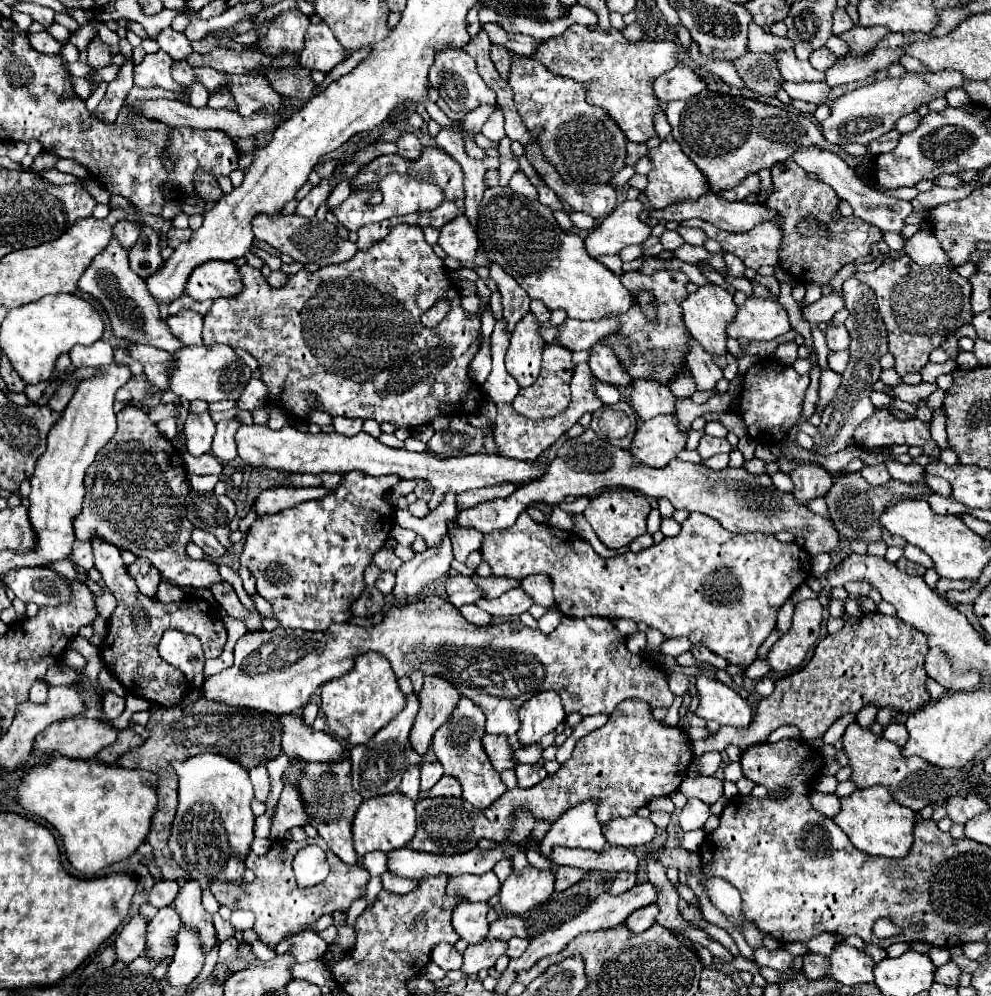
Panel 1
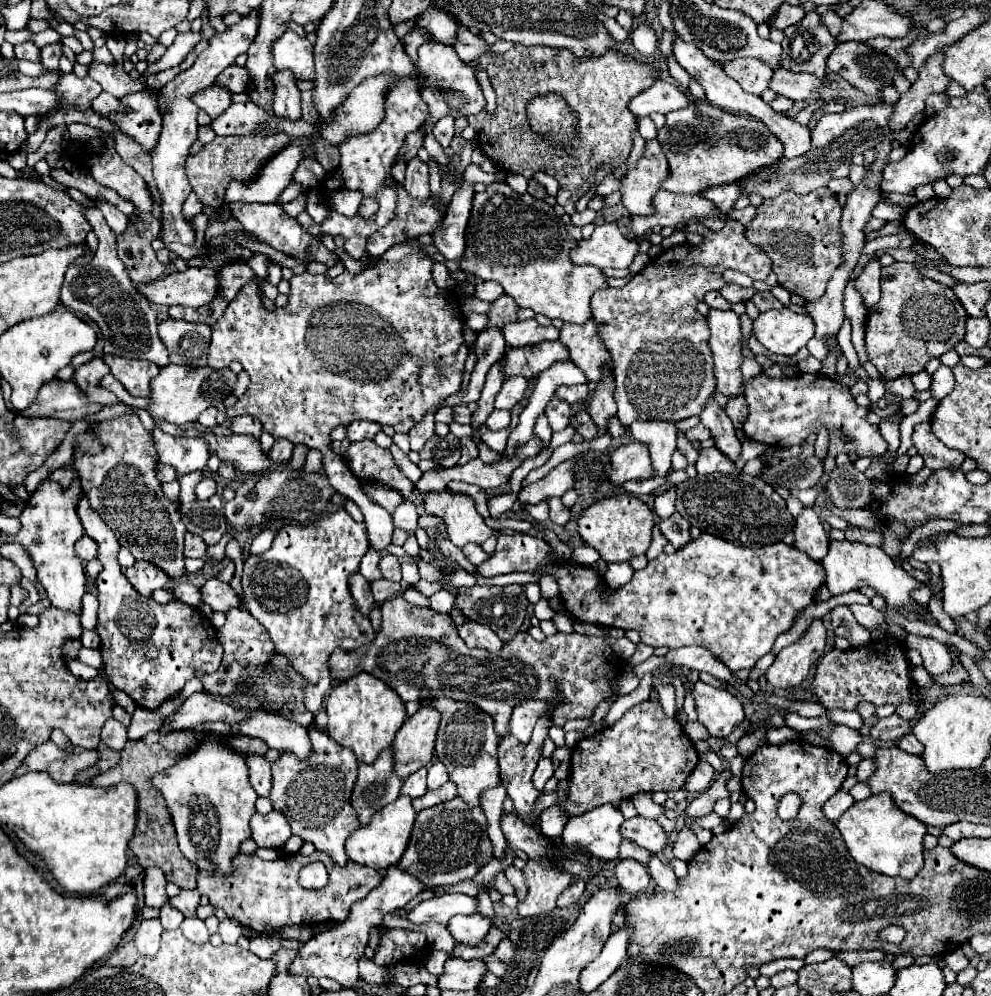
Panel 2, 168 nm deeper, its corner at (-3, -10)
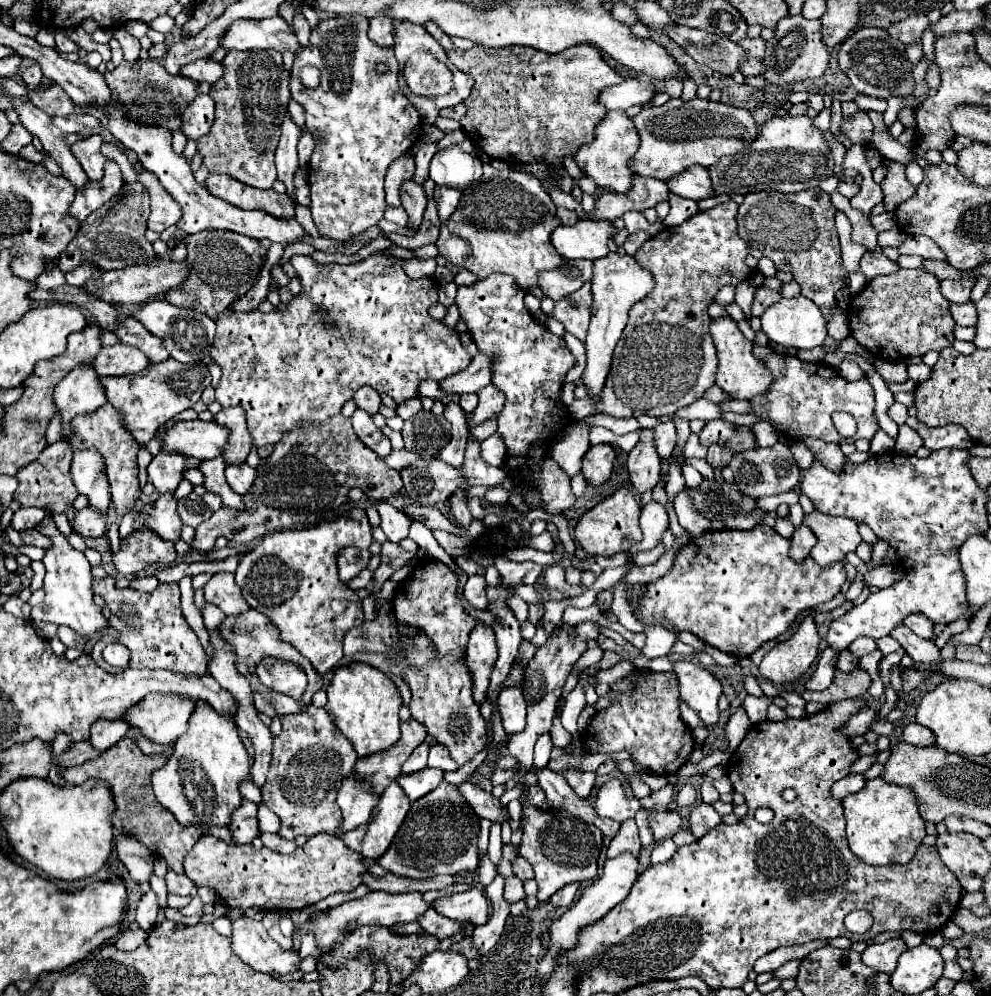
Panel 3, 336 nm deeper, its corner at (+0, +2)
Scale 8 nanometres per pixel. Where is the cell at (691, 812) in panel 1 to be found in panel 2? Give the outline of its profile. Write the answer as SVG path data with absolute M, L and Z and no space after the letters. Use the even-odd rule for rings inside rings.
M683 827L683 829L677 833L677 839L675 839L675 843L673 843L673 853L675 853L675 857L681 859L681 861L691 861L697 851L699 851L697 835L695 835L689 827Z

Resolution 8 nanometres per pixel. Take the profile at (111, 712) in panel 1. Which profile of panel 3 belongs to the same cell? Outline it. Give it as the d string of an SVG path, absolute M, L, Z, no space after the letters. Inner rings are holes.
M98 719L90 729L90 743L98 751L106 751L116 745L128 733L128 725L120 719Z

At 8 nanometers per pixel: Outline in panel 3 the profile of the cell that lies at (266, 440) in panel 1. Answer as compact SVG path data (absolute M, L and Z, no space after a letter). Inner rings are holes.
M200 419L176 421L160 435L160 451L206 461L222 455L226 439L228 429L218 423L206 423Z

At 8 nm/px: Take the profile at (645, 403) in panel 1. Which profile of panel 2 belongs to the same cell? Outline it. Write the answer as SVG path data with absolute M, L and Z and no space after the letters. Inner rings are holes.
M637 419L635 423L631 423L629 429L637 441L643 441L649 445L655 475L663 475L671 467L671 455L675 451L675 439L677 439L675 423Z

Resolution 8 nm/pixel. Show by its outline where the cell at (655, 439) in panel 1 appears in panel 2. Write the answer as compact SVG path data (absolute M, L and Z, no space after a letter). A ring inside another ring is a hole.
M627 443L621 445L611 455L611 477L615 485L623 485L633 479L653 479L651 475L651 455L647 455L647 447L643 443Z

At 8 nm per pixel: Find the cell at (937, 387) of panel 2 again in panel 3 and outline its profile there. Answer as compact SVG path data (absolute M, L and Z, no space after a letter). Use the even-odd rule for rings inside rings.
M919 363L908 366L907 371L909 379L918 384L930 377L932 367L928 367L927 365L924 365L924 363Z

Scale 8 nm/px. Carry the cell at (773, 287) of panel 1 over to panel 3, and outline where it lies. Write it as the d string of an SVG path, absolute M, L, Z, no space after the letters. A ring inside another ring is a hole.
M758 287L754 303L752 303L752 311L750 311L752 317L760 317L776 301L780 301L780 293L778 291L770 291L766 287Z

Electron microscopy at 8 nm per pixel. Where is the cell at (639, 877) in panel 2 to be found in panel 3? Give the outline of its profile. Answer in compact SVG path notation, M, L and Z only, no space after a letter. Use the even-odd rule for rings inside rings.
M628 819L620 825L620 831L616 833L616 837L610 841L610 847L608 847L608 857L616 857L624 851L628 853L634 853L638 855L640 853L640 839L638 839L638 827L636 827L636 821L634 819Z

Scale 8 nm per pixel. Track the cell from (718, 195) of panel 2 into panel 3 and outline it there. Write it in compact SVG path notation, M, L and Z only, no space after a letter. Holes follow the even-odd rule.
M688 167L684 175L676 175L676 179L668 179L668 189L680 197L688 197L694 201L712 197L712 183L704 167Z

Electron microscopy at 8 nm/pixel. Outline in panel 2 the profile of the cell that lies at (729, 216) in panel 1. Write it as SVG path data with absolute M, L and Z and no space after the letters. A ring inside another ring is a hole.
M659 191L653 199L655 215L651 217L631 217L631 231L635 235L643 235L647 229L653 227L673 227L681 229L681 225L687 225L691 219L715 219L725 217L715 203L709 199L703 199L701 195L675 195L669 191Z

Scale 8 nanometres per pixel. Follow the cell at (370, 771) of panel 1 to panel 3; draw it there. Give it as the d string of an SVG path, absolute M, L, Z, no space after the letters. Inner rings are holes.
M352 775L346 777L338 791L338 799L336 799L338 807L342 809L340 833L352 831L354 827L362 827L364 823L368 823L378 799L380 797L370 793L366 783L356 783L356 779L352 779Z

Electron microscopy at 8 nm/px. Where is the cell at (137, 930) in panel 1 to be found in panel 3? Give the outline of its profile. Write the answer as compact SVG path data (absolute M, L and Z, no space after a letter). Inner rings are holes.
M152 891L144 893L140 903L138 903L138 909L136 909L136 921L142 929L150 929L156 921L156 915L158 915L158 903L156 903L156 895L152 895Z

